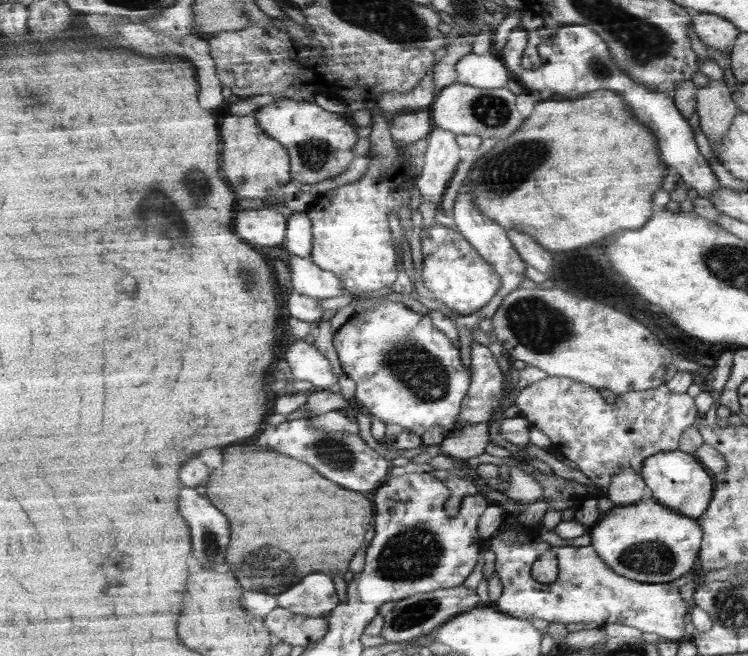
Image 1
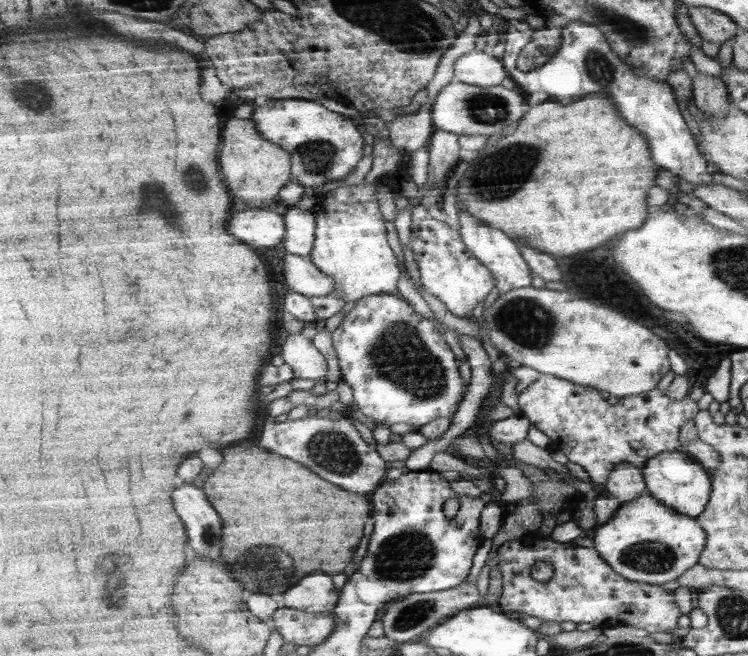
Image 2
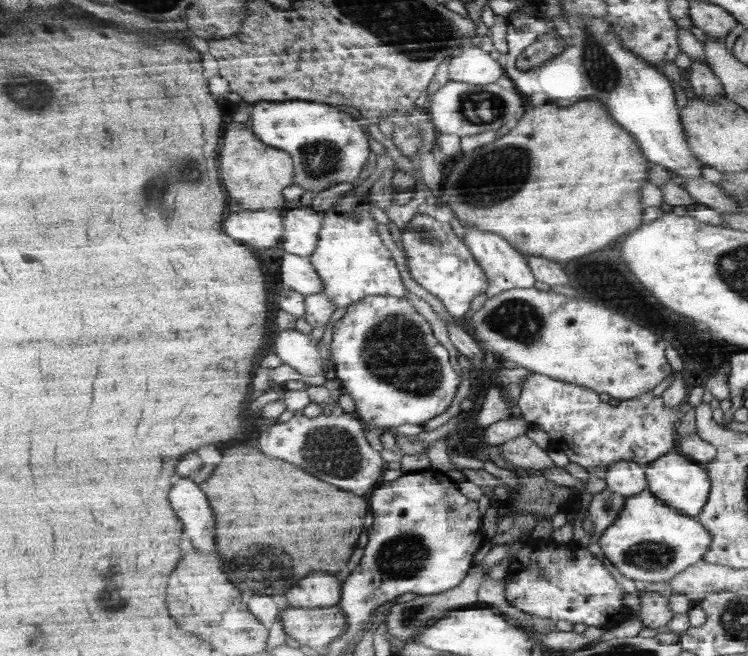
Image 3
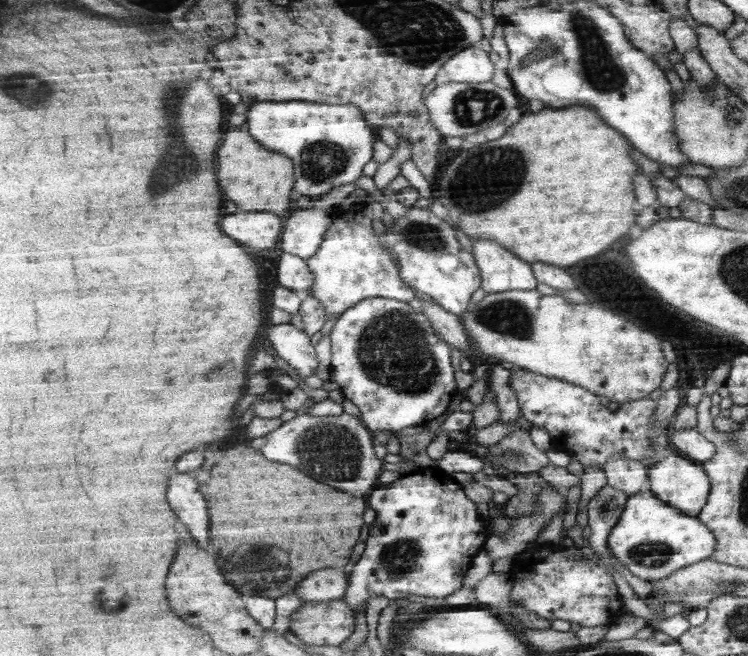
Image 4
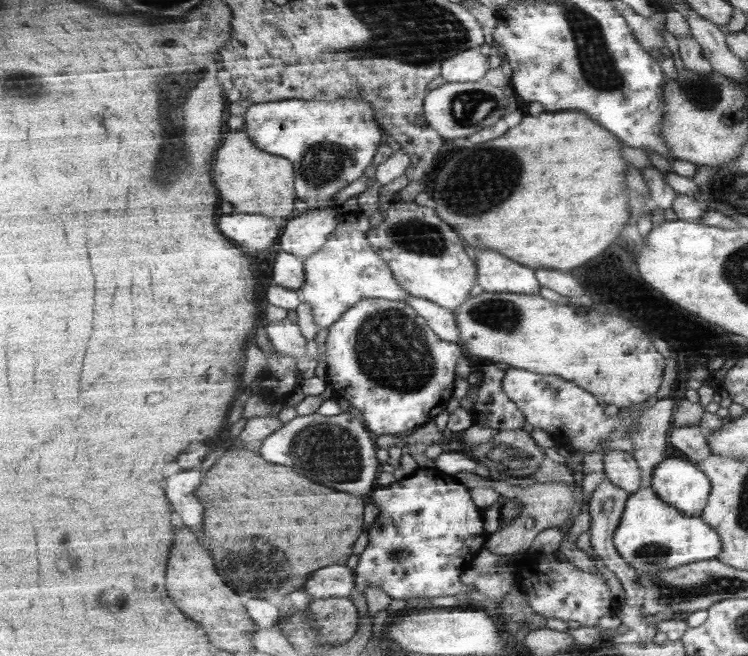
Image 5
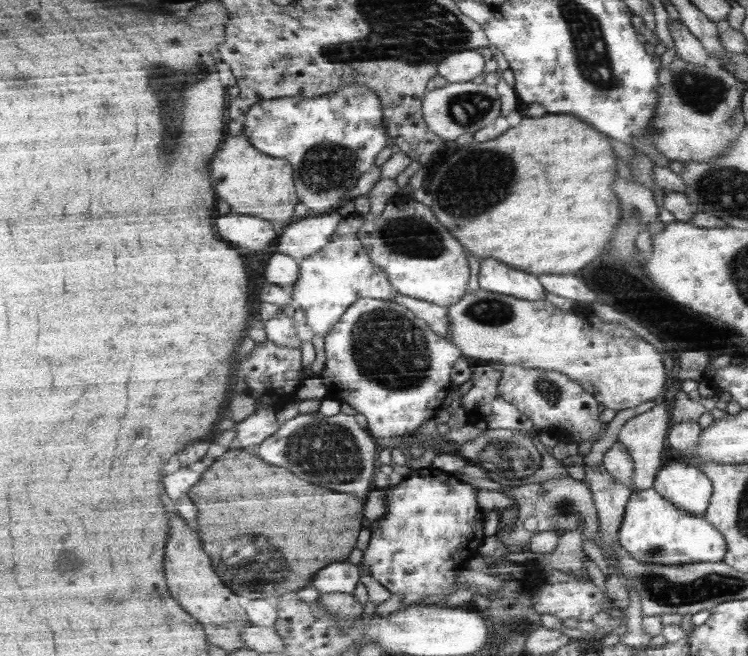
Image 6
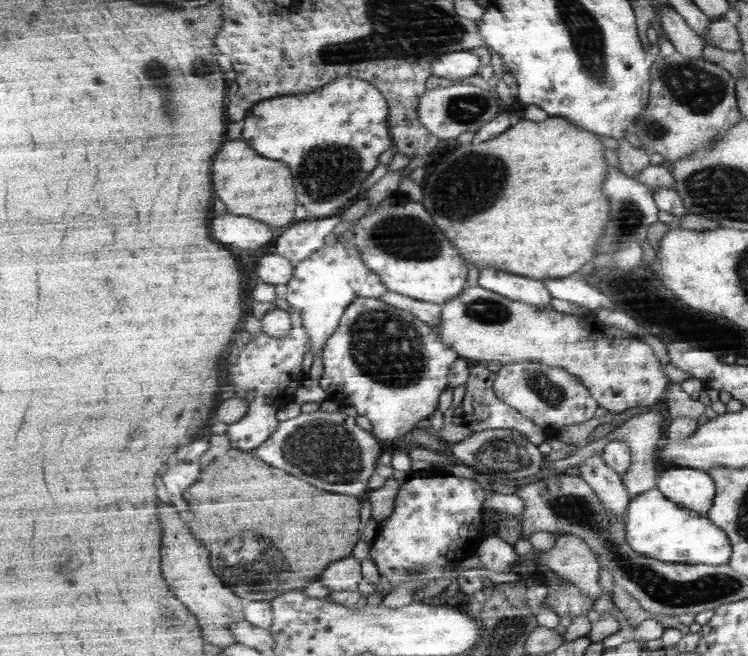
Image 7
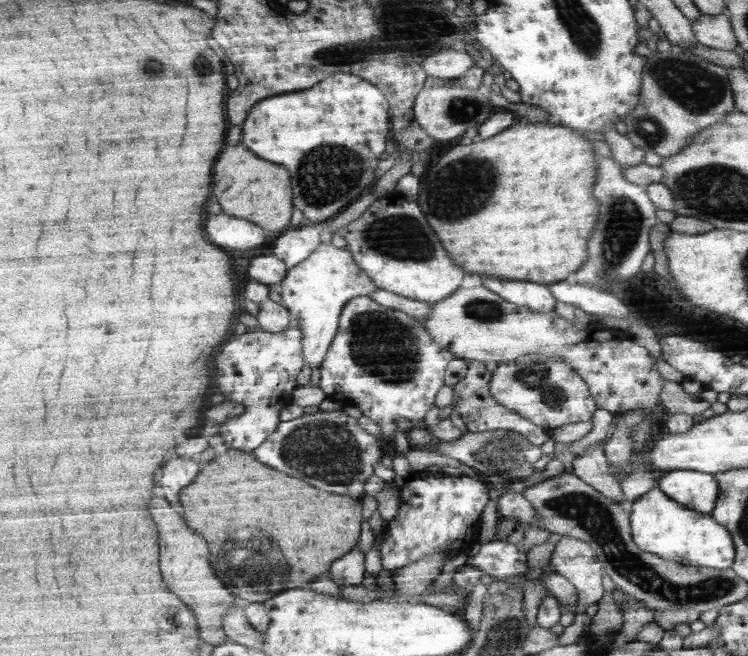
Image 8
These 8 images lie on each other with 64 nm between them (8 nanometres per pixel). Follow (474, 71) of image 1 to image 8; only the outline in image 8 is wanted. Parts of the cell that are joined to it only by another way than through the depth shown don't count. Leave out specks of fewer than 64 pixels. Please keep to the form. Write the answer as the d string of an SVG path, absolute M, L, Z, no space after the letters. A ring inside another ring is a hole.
M445 49L425 58L424 66L429 77L456 79L469 72L471 67L475 67L475 56L470 50Z

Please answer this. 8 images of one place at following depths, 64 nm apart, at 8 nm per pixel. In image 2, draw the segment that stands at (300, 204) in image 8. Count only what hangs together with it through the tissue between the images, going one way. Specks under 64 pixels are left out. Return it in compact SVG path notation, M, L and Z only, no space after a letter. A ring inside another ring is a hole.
M273 100L271 104L255 108L252 119L265 138L292 154L293 180L303 186L319 189L327 182L343 180L365 156L365 138L361 125L317 101Z

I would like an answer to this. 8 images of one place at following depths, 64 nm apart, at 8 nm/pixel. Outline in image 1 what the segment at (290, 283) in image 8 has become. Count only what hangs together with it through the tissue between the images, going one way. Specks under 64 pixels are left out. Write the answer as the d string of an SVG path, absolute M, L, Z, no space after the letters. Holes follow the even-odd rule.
M423 138L423 140L419 140L419 142L415 142L415 144L403 144L403 142L397 142L394 140L395 150L397 153L395 154L395 160L393 164L389 168L384 168L382 166L381 160L377 158L370 157L369 166L363 177L353 183L348 183L345 185L338 186L335 189L327 190L320 198L317 198L310 208L307 210L307 215L311 217L311 221L313 221L313 236L314 236L314 250L313 254L310 256L311 259L315 261L315 264L318 264L323 270L327 270L329 272L333 272L337 274L341 279L343 284L343 288L345 288L345 295L355 296L355 294L361 295L376 295L378 293L384 293L389 289L390 286L393 286L395 282L397 282L397 276L399 276L399 271L397 271L397 252L395 251L395 247L391 244L391 228L389 228L387 213L389 211L399 210L399 207L404 205L408 206L411 200L411 191L413 186L417 186L417 177L411 172L411 160L413 157L420 154L426 154L429 141L428 138Z

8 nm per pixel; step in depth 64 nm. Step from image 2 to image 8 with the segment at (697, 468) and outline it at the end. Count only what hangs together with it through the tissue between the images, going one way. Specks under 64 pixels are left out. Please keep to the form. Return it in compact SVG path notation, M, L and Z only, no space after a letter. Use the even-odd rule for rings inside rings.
M677 470L661 475L658 488L682 506L709 515L716 509L721 494L715 475L695 470Z

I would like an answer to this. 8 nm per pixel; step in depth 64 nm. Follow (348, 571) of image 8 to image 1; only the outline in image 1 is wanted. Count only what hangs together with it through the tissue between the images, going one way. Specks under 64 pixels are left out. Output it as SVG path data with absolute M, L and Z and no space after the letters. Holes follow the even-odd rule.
M309 574L299 584L276 596L278 606L309 618L331 614L341 600L335 590L335 582L327 574Z

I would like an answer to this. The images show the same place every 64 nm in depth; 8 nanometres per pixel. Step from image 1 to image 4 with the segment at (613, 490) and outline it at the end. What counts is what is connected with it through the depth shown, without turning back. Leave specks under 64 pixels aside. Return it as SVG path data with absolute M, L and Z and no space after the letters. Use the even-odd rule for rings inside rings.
M627 456L611 458L603 467L608 485L621 490L629 496L641 493L650 487L648 469Z

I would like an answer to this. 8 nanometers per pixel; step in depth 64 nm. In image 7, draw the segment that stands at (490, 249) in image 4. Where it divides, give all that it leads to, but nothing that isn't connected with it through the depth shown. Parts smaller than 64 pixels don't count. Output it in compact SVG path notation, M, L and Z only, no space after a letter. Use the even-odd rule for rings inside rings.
M483 268L479 272L479 284L513 300L535 306L548 306L554 297L541 280L495 270L495 268Z

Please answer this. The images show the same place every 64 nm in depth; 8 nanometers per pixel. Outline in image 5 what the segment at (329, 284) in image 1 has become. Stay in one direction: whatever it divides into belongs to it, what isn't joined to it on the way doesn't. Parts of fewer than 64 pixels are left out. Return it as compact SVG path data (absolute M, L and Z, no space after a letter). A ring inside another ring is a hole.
M278 251L273 263L271 284L298 291L305 285L306 262L298 256Z

